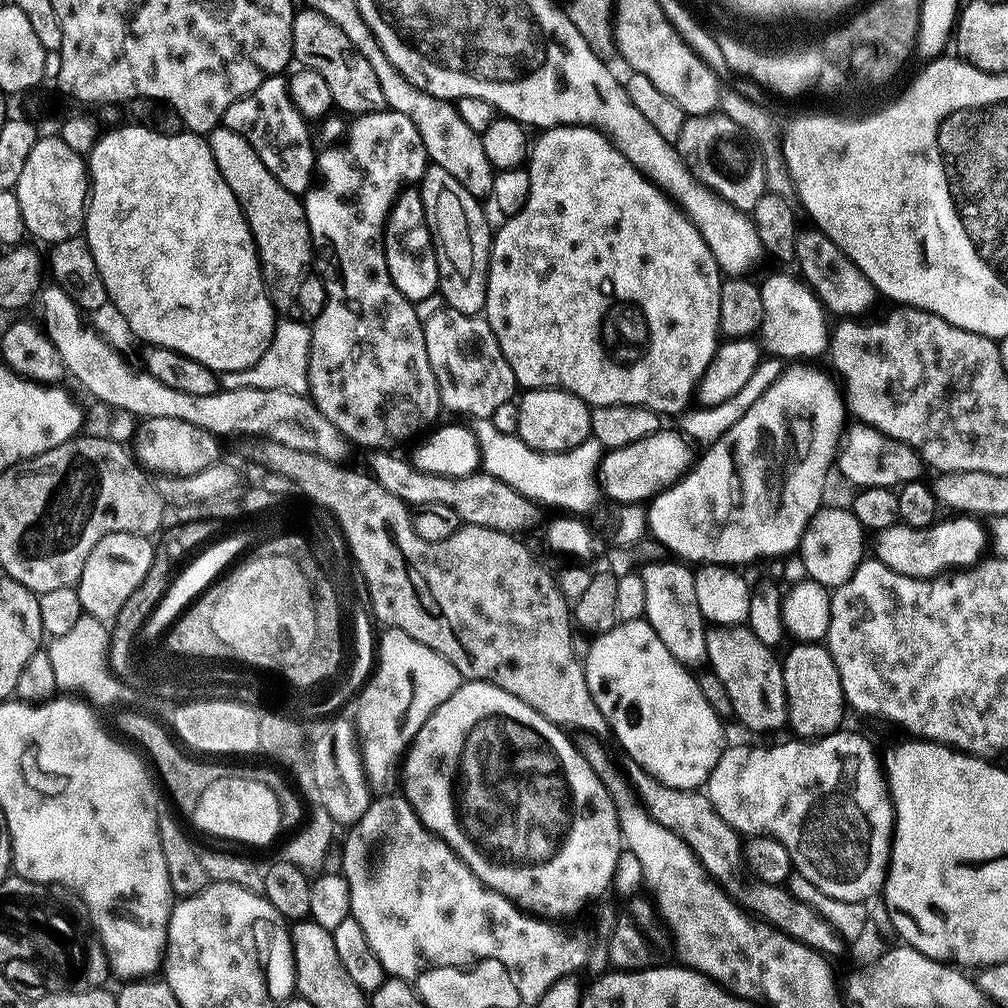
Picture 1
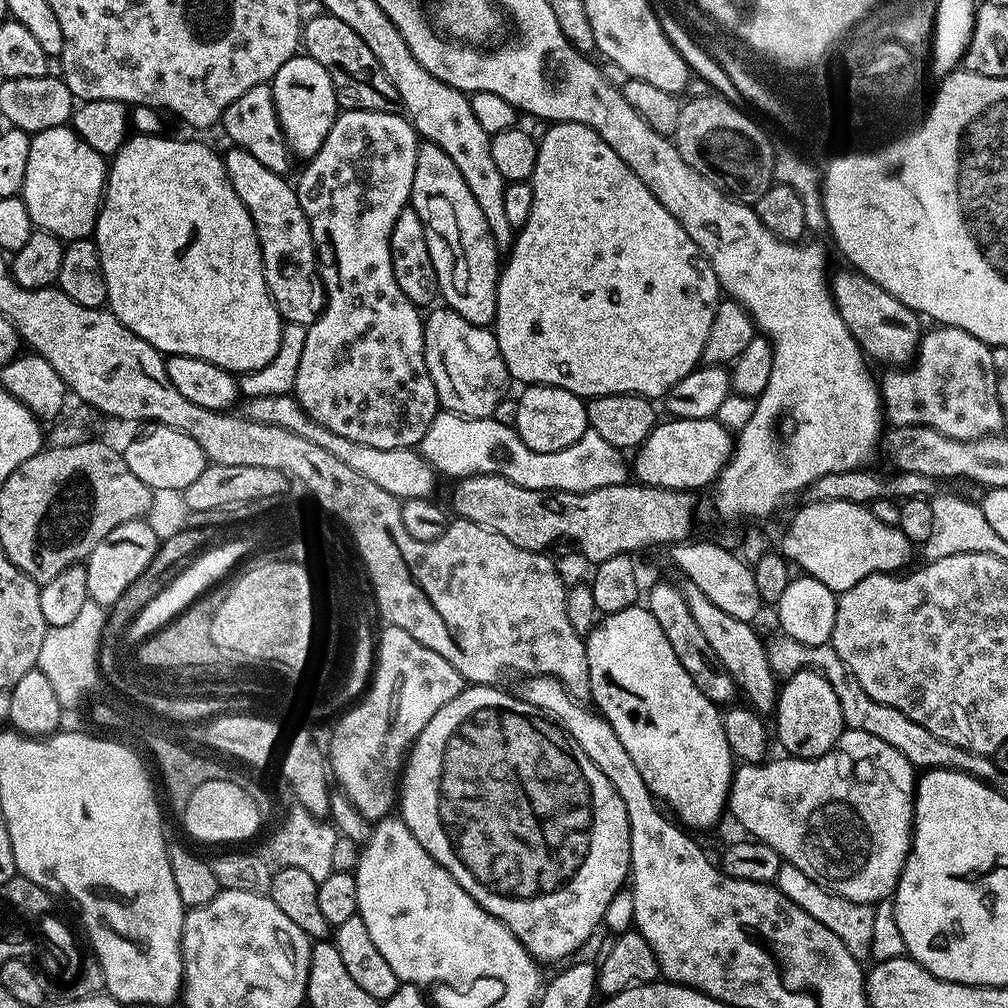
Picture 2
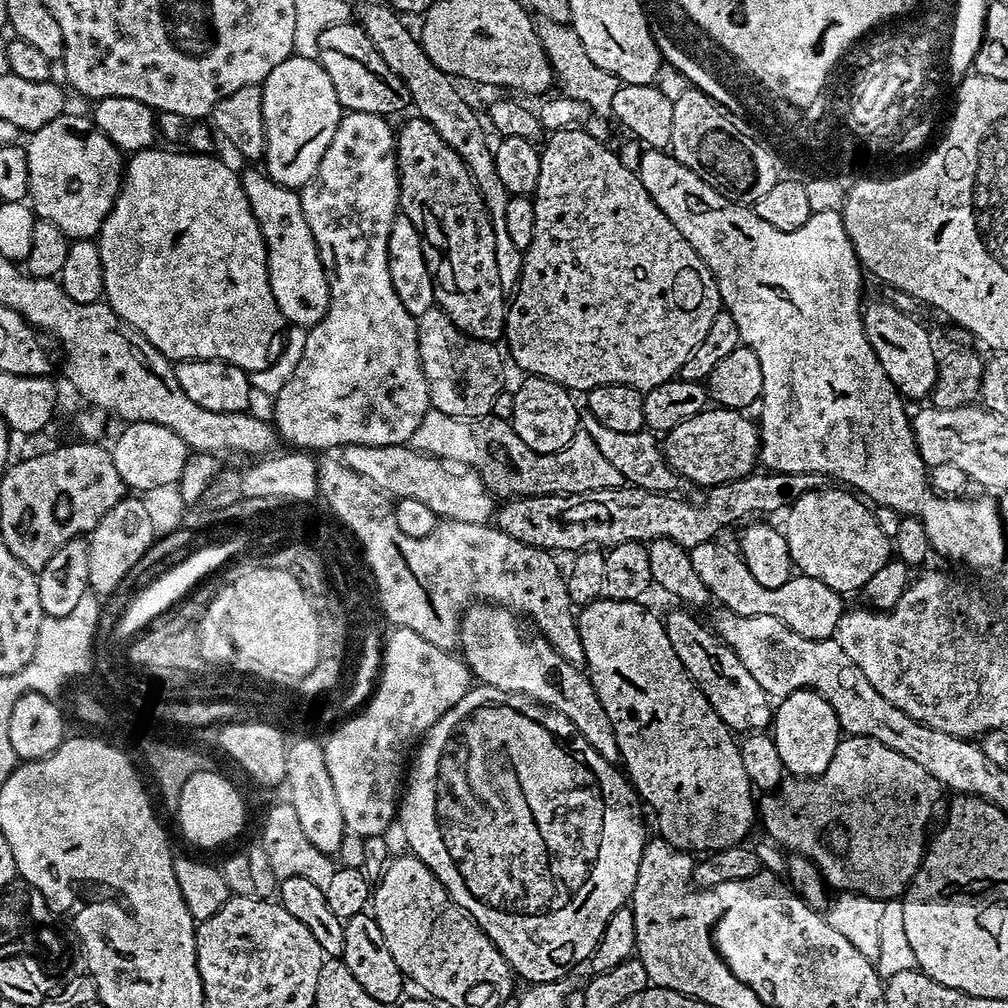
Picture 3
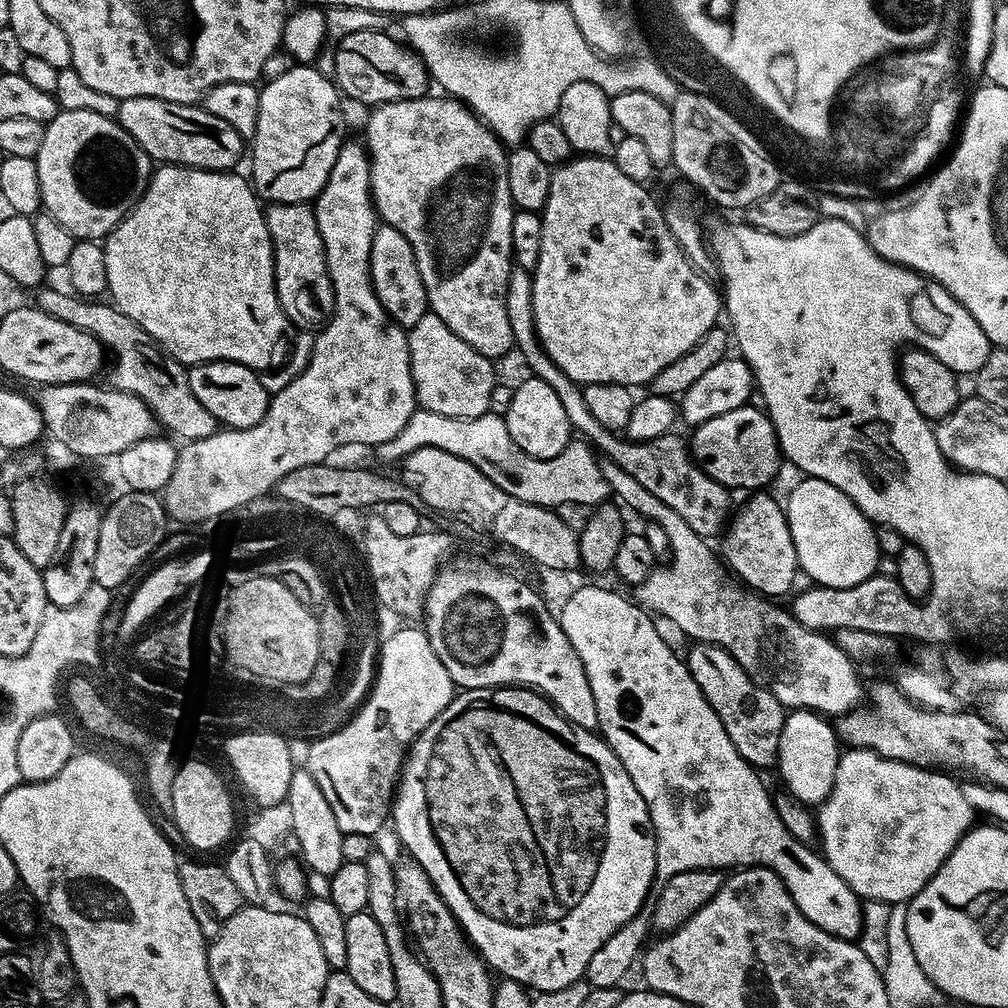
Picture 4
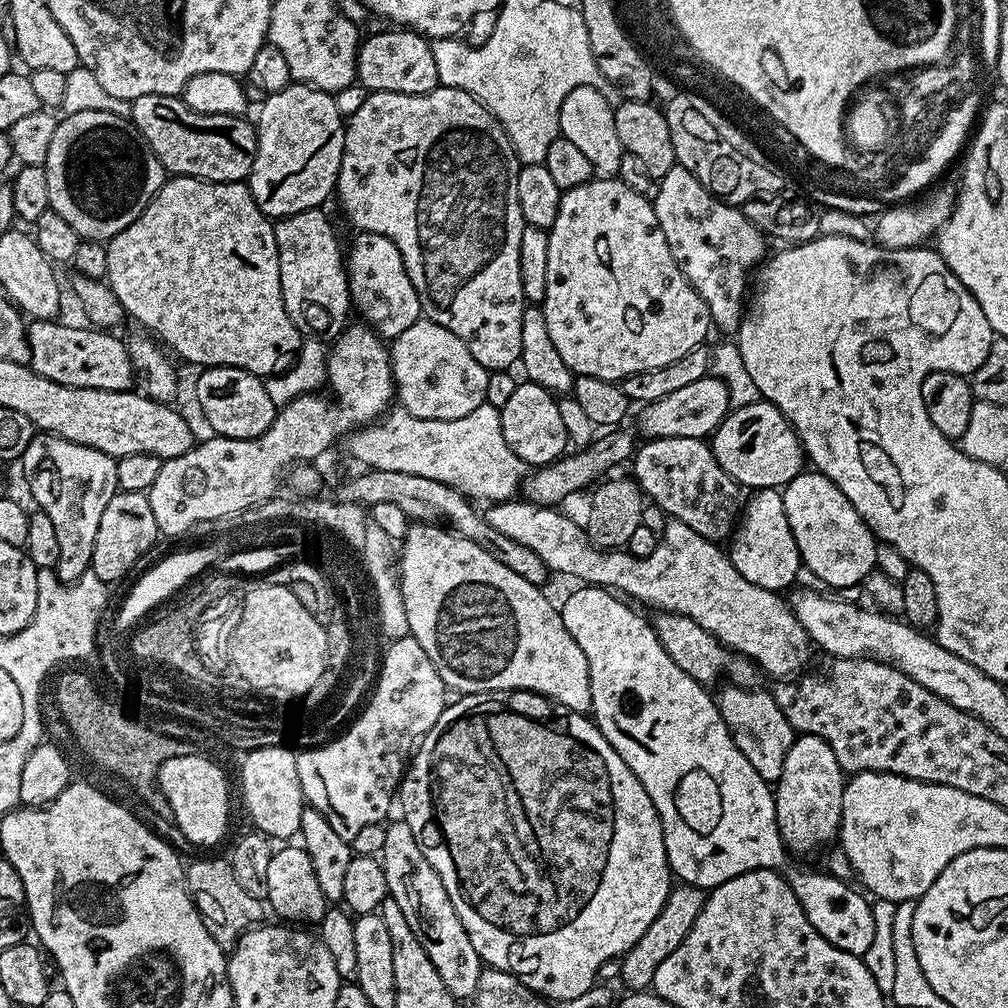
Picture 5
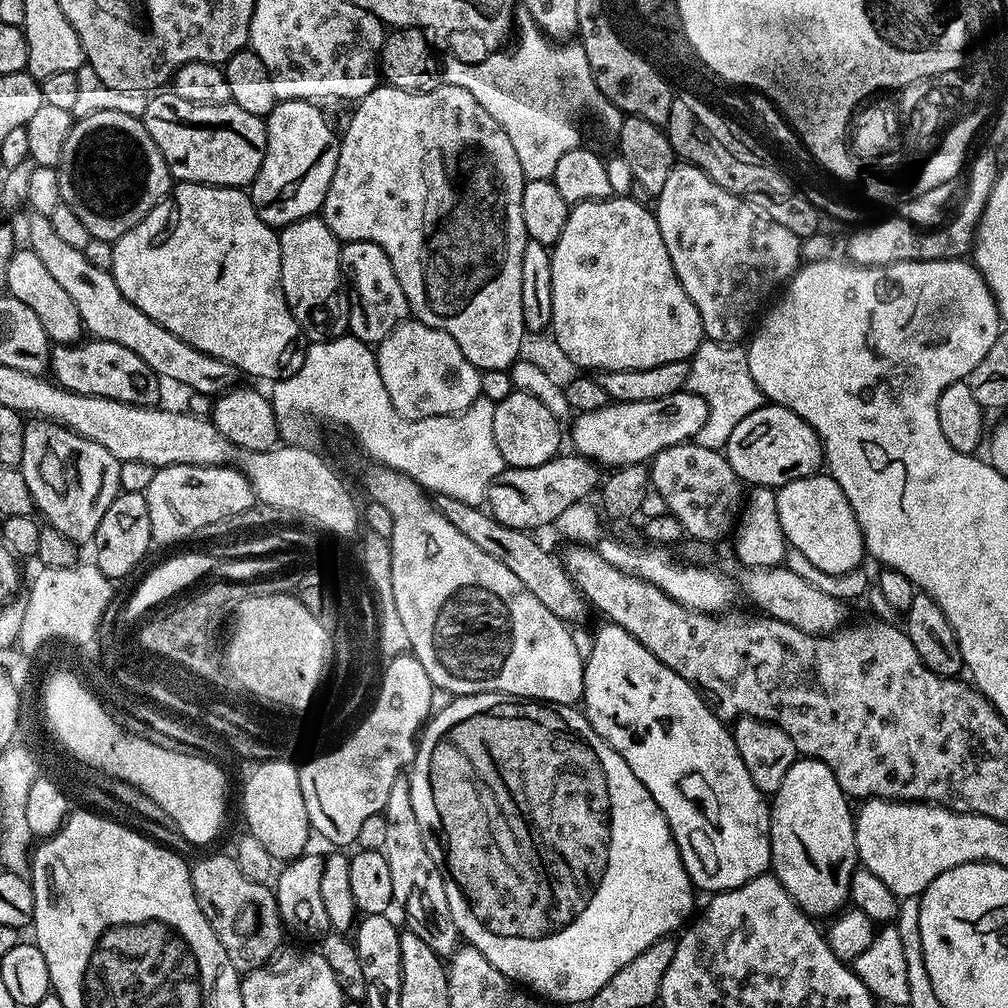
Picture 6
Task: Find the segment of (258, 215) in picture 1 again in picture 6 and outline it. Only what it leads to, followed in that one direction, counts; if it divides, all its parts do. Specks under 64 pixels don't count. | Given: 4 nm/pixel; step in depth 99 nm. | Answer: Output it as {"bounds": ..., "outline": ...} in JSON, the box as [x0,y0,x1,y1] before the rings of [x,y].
{"bounds":[279,215,348,341],"outline":[[[319,215],[279,229],[280,285],[301,333],[309,341],[337,340],[348,332],[348,293],[340,271],[341,241]]]}

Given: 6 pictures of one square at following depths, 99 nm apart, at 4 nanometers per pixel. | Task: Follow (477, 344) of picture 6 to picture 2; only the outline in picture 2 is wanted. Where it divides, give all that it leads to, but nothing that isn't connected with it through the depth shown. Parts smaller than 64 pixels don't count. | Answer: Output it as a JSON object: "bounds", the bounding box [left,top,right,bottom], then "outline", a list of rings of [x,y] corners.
{"bounds":[410,143,502,328],"outline":[[[421,143],[420,153],[414,166],[414,186],[410,207],[420,214],[426,230],[426,246],[430,250],[430,258],[434,262],[434,270],[440,287],[439,295],[443,303],[453,308],[466,322],[474,322],[483,328],[489,327],[496,318],[496,281],[500,279],[502,267],[501,257],[494,238],[490,234],[490,226],[486,226],[486,217],[478,202],[474,202],[474,194],[470,194],[470,186],[458,174],[458,166],[446,158],[446,154],[436,144]]]}

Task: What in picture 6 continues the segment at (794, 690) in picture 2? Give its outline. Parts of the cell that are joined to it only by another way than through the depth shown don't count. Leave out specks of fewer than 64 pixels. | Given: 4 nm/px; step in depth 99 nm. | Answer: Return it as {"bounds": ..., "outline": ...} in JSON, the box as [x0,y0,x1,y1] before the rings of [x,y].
{"bounds":[768,758,858,918],"outline":[[[798,758],[790,766],[790,770],[786,770],[786,778],[782,778],[782,786],[778,786],[778,790],[770,800],[768,837],[772,839],[771,871],[782,882],[782,886],[788,891],[790,898],[794,898],[796,905],[813,918],[821,918],[820,916],[825,916],[825,918],[831,917],[833,914],[839,913],[850,900],[852,876],[856,873],[858,867],[858,857],[856,854],[856,822],[854,819],[854,808],[851,808],[848,804],[851,804],[849,797],[845,796],[844,792],[838,786],[838,778],[834,778],[830,766],[826,766],[821,760],[809,760],[807,758]]]}

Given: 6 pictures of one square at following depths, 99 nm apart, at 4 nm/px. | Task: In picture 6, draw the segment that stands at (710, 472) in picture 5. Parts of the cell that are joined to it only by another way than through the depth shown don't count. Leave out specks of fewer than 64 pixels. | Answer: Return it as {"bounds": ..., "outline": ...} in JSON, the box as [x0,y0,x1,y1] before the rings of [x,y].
{"bounds":[650,442,745,540],"outline":[[[694,442],[675,444],[662,450],[650,461],[651,491],[662,494],[668,515],[678,518],[685,533],[696,540],[720,540],[736,527],[745,485],[734,474],[723,451],[698,446]]]}

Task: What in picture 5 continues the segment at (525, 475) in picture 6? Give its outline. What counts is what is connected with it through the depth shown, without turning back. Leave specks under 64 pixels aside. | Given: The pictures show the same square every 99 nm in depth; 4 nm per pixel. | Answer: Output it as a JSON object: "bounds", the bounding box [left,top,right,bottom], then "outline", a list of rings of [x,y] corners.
{"bounds":[522,426,638,506],"outline":[[[617,426],[605,431],[591,446],[583,450],[573,451],[573,456],[568,454],[555,460],[552,464],[537,467],[533,471],[536,473],[533,476],[531,473],[522,485],[523,495],[531,503],[539,506],[558,506],[568,494],[585,491],[589,485],[599,481],[605,475],[603,472],[607,468],[616,468],[619,464],[627,465],[632,457],[636,455],[638,436],[633,429],[632,432],[628,429],[628,426]]]}

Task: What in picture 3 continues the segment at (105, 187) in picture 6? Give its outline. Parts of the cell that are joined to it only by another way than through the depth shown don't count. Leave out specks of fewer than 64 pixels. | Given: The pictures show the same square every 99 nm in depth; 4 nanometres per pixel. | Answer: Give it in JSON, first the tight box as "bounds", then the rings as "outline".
{"bounds":[27,114,126,240],"outline":[[[65,114],[54,118],[54,122],[46,122],[37,132],[31,133],[27,141],[28,161],[30,162],[30,186],[28,200],[33,212],[39,219],[54,222],[58,230],[62,230],[72,240],[90,240],[100,235],[100,227],[110,214],[114,202],[120,193],[120,185],[124,182],[126,160],[119,148],[96,129],[87,115],[71,116]]]}

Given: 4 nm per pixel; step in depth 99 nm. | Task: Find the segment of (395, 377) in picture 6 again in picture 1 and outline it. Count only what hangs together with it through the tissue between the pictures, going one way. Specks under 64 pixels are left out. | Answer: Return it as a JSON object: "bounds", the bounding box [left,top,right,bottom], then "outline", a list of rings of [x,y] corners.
{"bounds":[423,306,517,418],"outline":[[[444,306],[430,314],[423,326],[426,354],[438,382],[441,405],[447,411],[449,408],[464,416],[491,418],[502,402],[517,395],[514,370],[510,370],[510,362],[506,362],[506,354],[502,354],[502,346],[498,346],[498,338],[494,338],[494,330],[490,330],[483,315],[467,316]]]}

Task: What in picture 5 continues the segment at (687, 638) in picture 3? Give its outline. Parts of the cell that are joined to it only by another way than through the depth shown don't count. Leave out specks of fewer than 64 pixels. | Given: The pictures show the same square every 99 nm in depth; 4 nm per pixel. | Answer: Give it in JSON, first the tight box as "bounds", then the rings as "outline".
{"bounds":[715,686,794,782],"outline":[[[727,686],[715,697],[716,707],[722,714],[722,722],[730,730],[730,738],[734,738],[734,746],[746,754],[746,762],[758,770],[763,780],[775,782],[780,779],[782,766],[786,762],[786,754],[790,750],[794,733],[790,722],[786,722],[786,714],[778,706],[775,695],[771,691],[760,692],[756,688],[737,688]]]}

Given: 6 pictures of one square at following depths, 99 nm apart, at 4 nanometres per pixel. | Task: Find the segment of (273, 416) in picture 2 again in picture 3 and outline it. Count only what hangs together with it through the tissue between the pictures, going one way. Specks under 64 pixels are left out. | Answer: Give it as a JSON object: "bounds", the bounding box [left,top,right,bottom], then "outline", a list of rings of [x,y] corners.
{"bounds":[340,444,496,525],"outline":[[[351,444],[341,449],[340,459],[348,468],[367,478],[389,497],[417,499],[433,510],[439,519],[478,525],[489,523],[495,513],[496,502],[492,500],[493,495],[476,472],[462,470],[457,475],[439,457],[426,456],[423,451],[409,445],[374,447]]]}

